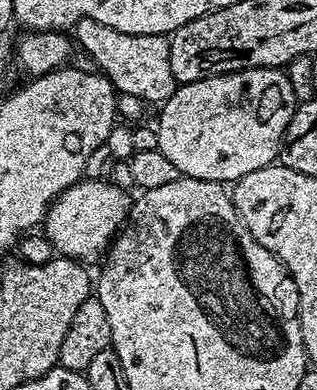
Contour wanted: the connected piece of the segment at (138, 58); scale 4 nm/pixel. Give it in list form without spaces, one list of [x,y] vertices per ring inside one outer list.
[[[81,19],[73,33],[75,39],[77,35],[78,46],[81,45],[98,64],[95,64],[98,70],[108,77],[118,94],[160,105],[169,100],[177,90],[179,85],[171,73],[170,45],[166,36],[119,33],[97,19]]]

